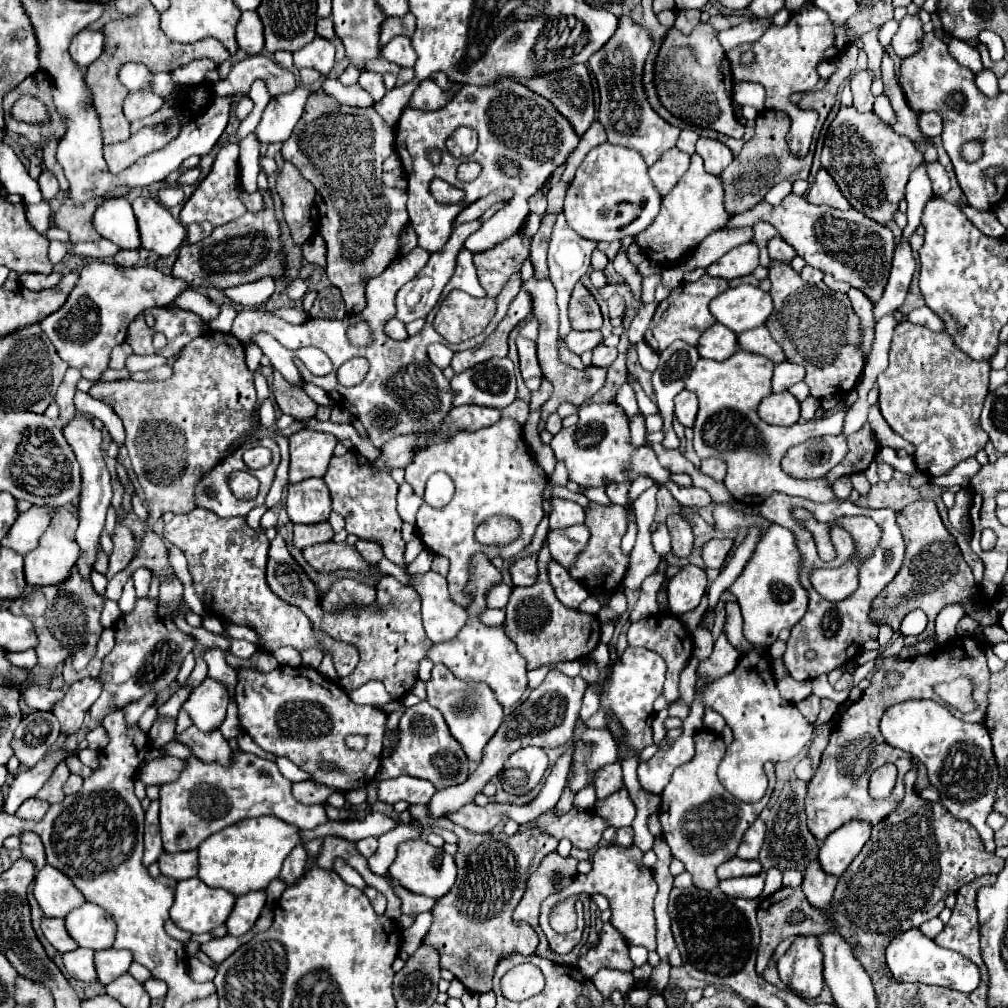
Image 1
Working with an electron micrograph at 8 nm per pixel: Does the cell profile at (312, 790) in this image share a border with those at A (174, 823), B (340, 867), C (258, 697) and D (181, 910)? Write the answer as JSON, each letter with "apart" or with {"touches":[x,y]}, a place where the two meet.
{"A":{"touches":[301,801]},"B":"apart","C":{"touches":[326,785]},"D":"apart"}

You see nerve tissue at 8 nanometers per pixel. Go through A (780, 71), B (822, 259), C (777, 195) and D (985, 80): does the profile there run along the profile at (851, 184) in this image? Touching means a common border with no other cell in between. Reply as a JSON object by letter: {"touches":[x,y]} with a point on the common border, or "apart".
{"A":"apart","B":{"touches":[868,217]},"C":"apart","D":"apart"}

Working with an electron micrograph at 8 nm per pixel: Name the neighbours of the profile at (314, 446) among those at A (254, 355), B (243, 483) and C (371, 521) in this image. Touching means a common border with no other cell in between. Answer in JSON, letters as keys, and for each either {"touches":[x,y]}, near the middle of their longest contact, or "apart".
{"A":"apart","B":"apart","C":{"touches":[327,465]}}

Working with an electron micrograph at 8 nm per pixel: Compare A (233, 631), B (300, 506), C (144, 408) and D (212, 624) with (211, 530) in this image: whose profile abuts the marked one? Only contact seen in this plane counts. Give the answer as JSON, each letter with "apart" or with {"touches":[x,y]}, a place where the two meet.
{"A":{"touches":[250,629]},"B":"apart","C":{"touches":[184,513]},"D":{"touches":[215,616]}}

